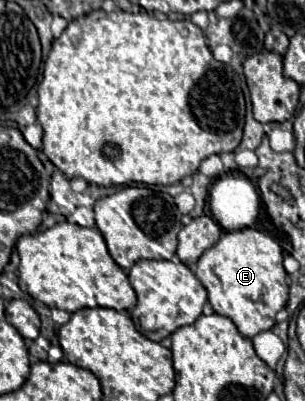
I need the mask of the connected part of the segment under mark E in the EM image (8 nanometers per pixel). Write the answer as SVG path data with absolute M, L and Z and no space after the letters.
M257 229L225 231L219 243L201 255L195 275L207 289L215 313L229 317L239 333L249 339L271 329L277 311L287 305L289 275L283 267L283 251L275 239Z

